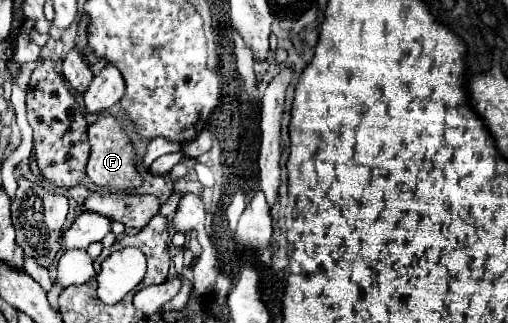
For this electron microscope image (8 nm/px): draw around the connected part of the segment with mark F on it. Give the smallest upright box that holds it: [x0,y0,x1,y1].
[87,114,141,190]

